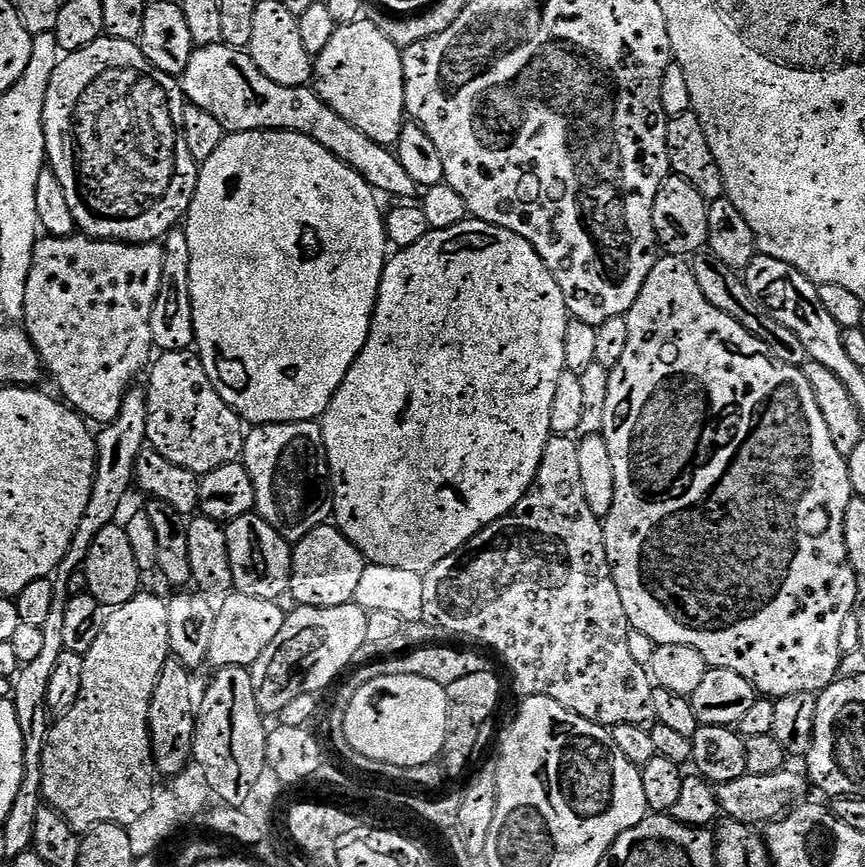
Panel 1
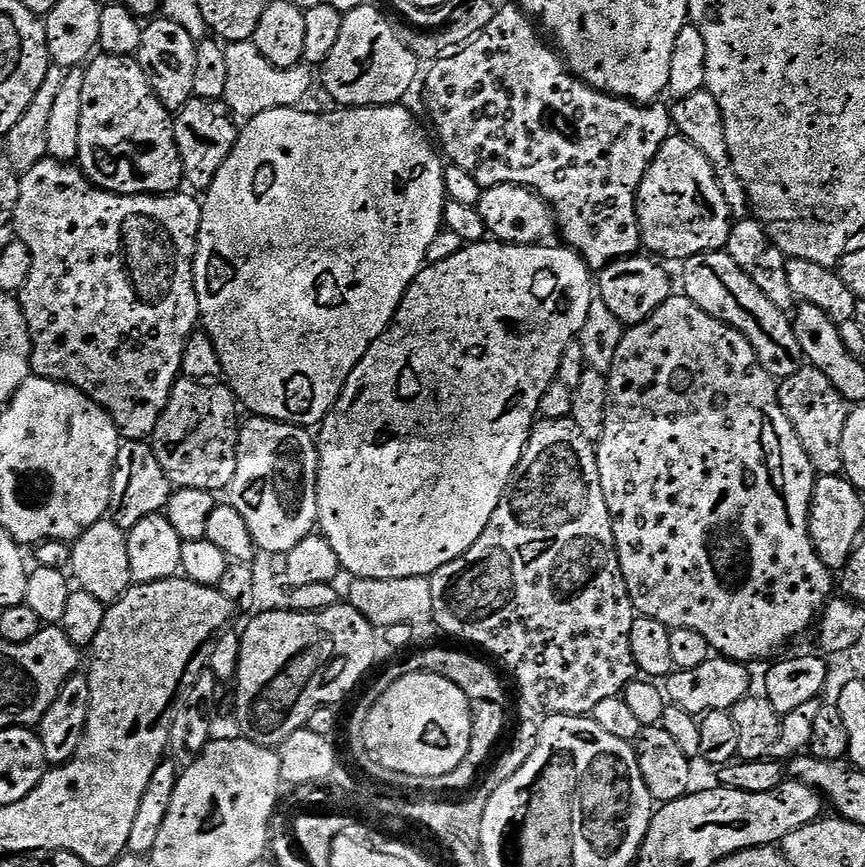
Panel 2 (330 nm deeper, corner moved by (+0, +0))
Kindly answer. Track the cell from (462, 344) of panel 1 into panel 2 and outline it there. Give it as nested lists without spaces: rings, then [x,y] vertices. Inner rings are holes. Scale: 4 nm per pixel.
[[[485,238],[477,242],[477,244],[465,244],[464,248],[458,250],[456,254],[440,261],[437,264],[428,264],[421,268],[420,272],[414,278],[414,282],[406,290],[406,294],[402,298],[402,302],[396,311],[396,317],[392,319],[392,323],[382,335],[377,338],[366,350],[366,354],[354,366],[354,370],[348,376],[348,382],[344,386],[344,391],[340,393],[340,399],[336,402],[336,407],[332,409],[327,417],[326,423],[323,425],[324,433],[319,433],[318,447],[320,449],[320,469],[318,470],[318,525],[319,531],[334,546],[334,552],[338,554],[340,559],[340,567],[345,573],[356,576],[360,580],[401,580],[402,578],[418,578],[419,576],[431,577],[442,566],[446,566],[450,562],[454,562],[454,558],[458,558],[466,550],[470,550],[470,546],[474,546],[474,542],[478,542],[478,538],[482,534],[482,530],[486,530],[486,526],[490,522],[490,518],[494,514],[494,510],[498,510],[498,506],[502,502],[505,492],[508,491],[509,484],[512,483],[512,475],[518,466],[518,462],[522,458],[524,448],[528,444],[528,440],[532,436],[532,430],[537,423],[540,413],[540,403],[544,400],[544,395],[554,381],[561,375],[560,363],[563,360],[563,352],[566,346],[575,341],[580,335],[580,331],[584,329],[586,318],[590,314],[590,306],[594,299],[594,276],[590,271],[589,264],[584,261],[579,252],[567,247],[548,248],[544,244],[506,244],[502,240],[495,238]]]

